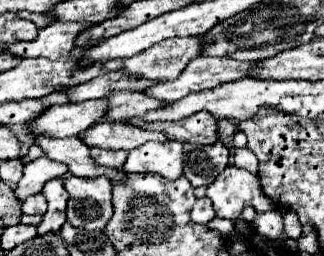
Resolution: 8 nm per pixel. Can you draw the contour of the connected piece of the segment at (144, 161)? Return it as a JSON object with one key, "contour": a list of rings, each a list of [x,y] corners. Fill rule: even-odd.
{"contour":[[[147,142],[129,152],[123,166],[125,172],[153,172],[165,180],[183,176],[183,144],[181,142]]]}

